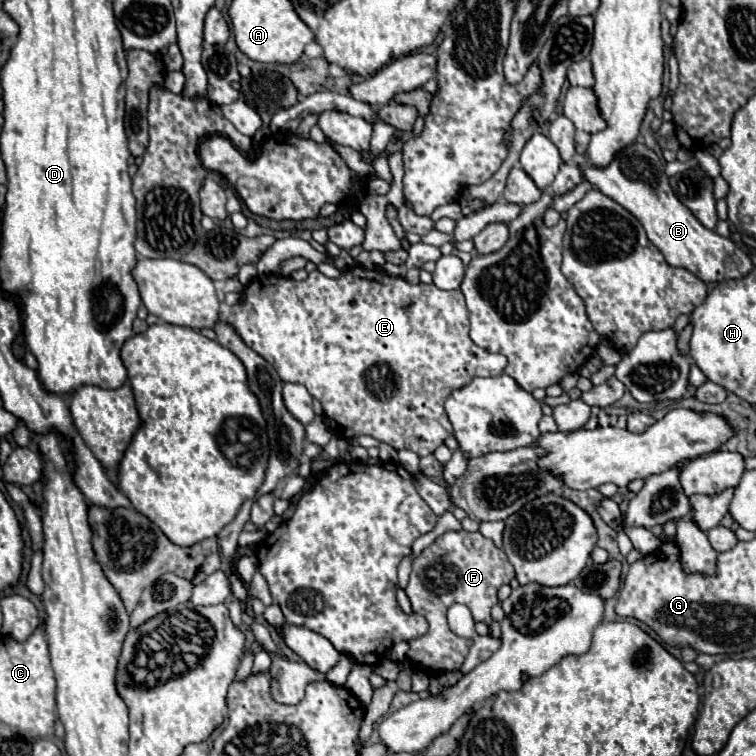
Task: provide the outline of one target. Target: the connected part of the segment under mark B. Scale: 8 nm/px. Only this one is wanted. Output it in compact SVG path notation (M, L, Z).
M633 142L619 150L613 162L605 168L581 164L583 176L593 182L593 186L629 210L645 228L647 238L657 246L671 266L687 268L703 282L723 282L731 278L743 278L753 270L749 254L739 248L733 240L719 236L715 230L705 228L673 194L669 178L665 174L665 162L645 144Z

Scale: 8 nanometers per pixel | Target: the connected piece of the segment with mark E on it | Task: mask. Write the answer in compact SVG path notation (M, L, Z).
M355 266L351 270L345 270L337 280L323 276L319 270L313 270L305 280L295 282L293 278L285 276L257 276L249 286L243 288L239 302L233 306L235 310L227 316L227 322L237 330L237 334L243 338L243 342L253 348L257 354L261 354L277 372L283 382L297 382L303 384L313 398L317 398L323 406L325 420L329 422L327 428L341 438L355 438L361 434L373 436L379 442L385 442L397 450L407 448L417 452L419 456L433 454L449 436L453 436L453 426L445 414L445 400L449 394L461 386L467 386L473 378L479 376L501 376L507 362L505 356L501 354L491 354L483 348L479 348L471 338L469 338L469 318L467 318L467 308L465 308L465 298L461 290L441 290L435 284L409 284L405 278L395 278L389 276L381 270L367 270L363 266Z

